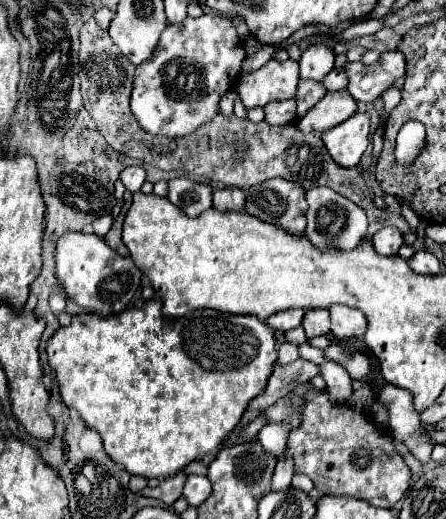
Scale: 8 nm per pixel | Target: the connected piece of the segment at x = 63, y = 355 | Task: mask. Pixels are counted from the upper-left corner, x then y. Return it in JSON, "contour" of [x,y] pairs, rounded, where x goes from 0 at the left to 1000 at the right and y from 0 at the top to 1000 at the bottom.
{"contour":[[[354,576],[327,580],[314,595],[296,592],[296,595],[278,595],[265,607],[247,607],[238,615],[215,611],[206,603],[179,603],[166,607],[157,626],[135,630],[108,657],[103,665],[103,680],[108,680],[108,699],[126,723],[130,746],[135,746],[135,761],[139,773],[152,788],[166,788],[179,807],[193,815],[193,823],[215,827],[233,850],[233,869],[242,873],[242,881],[260,892],[274,892],[283,900],[283,908],[291,915],[314,915],[314,919],[354,919],[354,923],[372,923],[372,919],[390,919],[390,911],[408,908],[422,892],[430,888],[448,888],[453,881],[480,881],[493,861],[498,850],[525,830],[525,823],[538,815],[543,796],[552,792],[556,776],[578,765],[583,753],[592,753],[596,734],[605,726],[605,703],[619,696],[623,680],[619,680],[619,657],[614,657],[614,642],[610,634],[578,618],[574,611],[561,607],[502,607],[475,595],[444,595],[444,599],[426,599],[413,611],[399,615],[368,615],[363,603],[363,584]]]}

